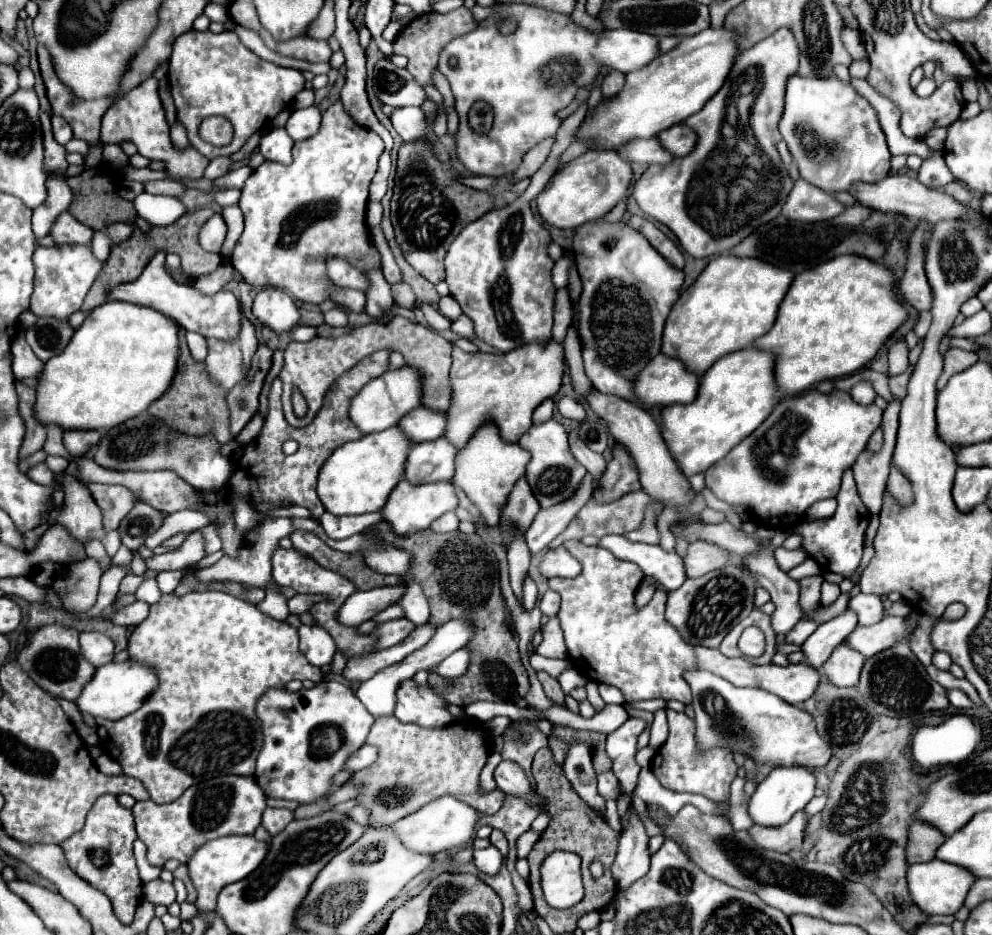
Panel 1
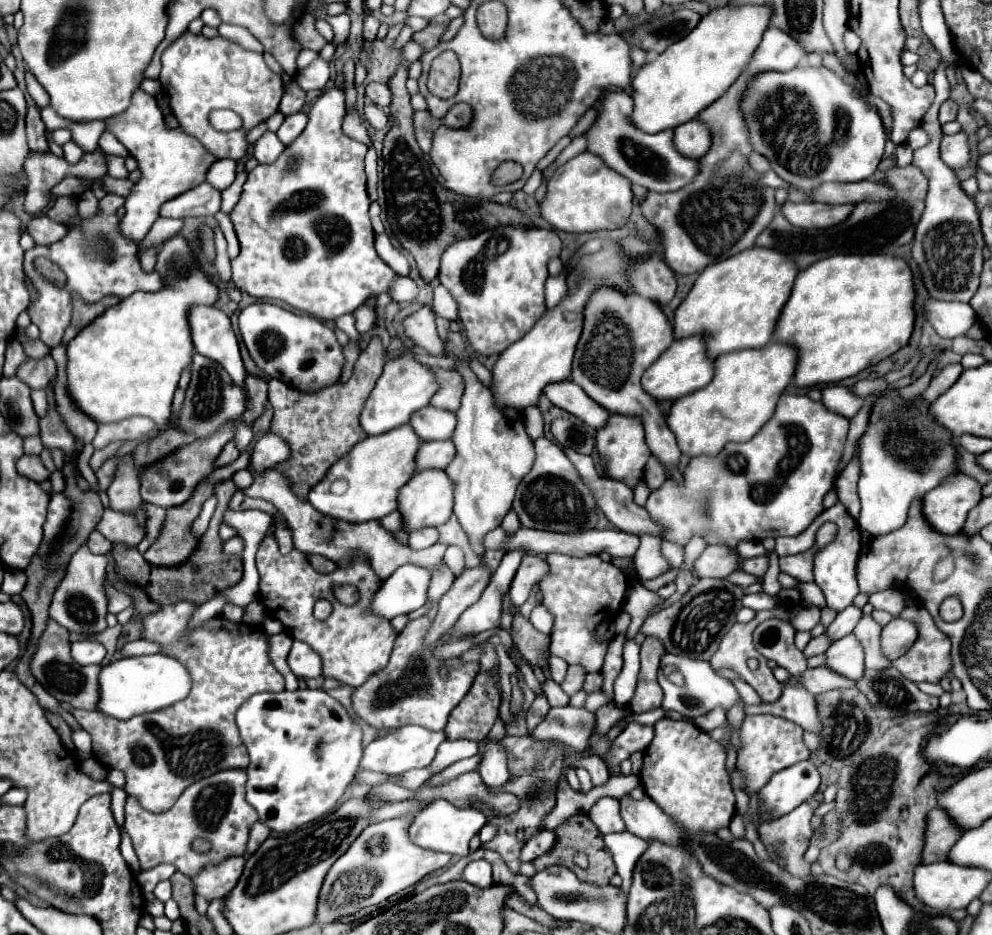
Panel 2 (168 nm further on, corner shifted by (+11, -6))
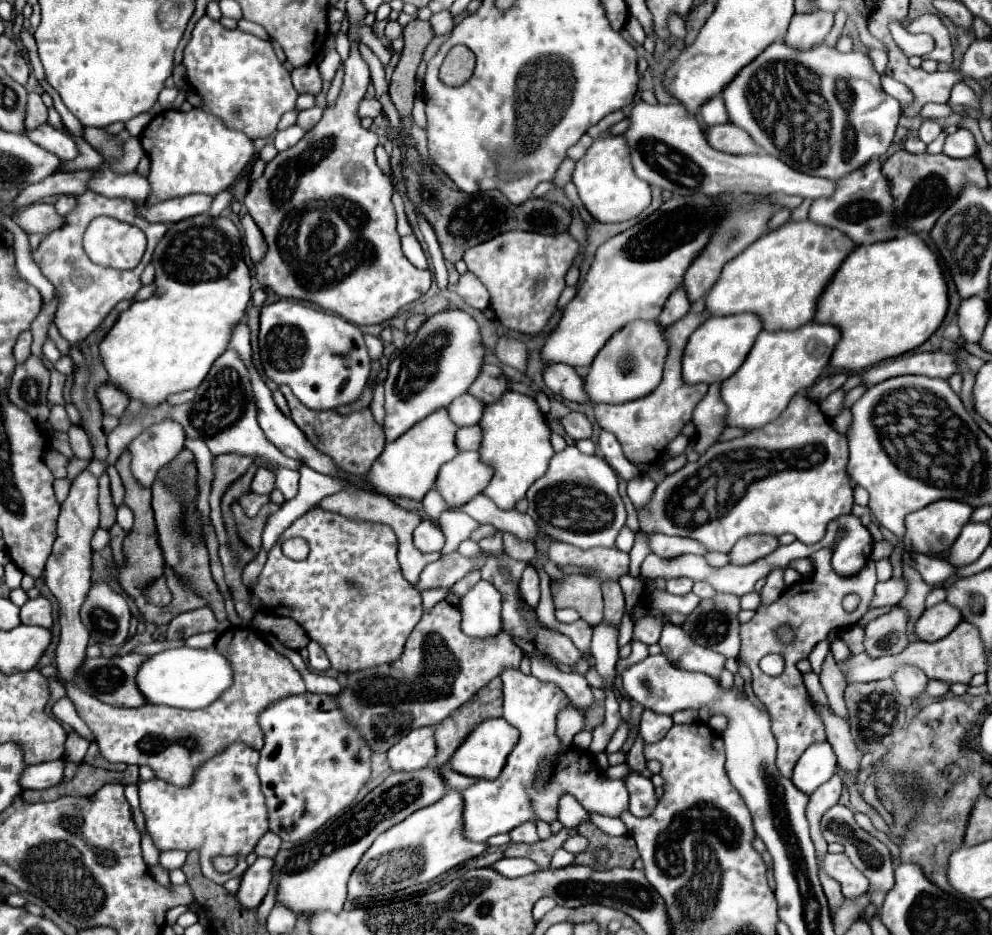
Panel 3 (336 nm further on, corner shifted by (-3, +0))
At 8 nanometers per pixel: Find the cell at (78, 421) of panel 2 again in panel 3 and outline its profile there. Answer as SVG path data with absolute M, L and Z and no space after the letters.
M107 384L107 386L99 388L99 402L101 402L101 408L105 414L119 418L129 404L129 396L123 390L119 390L117 386Z

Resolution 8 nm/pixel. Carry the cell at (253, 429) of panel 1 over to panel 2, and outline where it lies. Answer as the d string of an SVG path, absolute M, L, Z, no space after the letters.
M231 440L231 442L229 442L225 448L223 448L223 454L219 456L219 460L217 460L217 466L225 466L225 464L233 462L237 456L239 456L237 444L235 444L235 440Z

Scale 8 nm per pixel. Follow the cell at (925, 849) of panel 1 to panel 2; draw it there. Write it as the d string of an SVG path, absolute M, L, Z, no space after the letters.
M933 808L925 820L925 846L921 852L921 864L941 862L947 858L949 848L959 840L961 832L953 830L953 822L945 818L941 808Z

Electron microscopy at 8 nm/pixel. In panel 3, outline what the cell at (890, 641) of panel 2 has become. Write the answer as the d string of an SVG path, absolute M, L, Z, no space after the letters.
M941 602L923 612L923 616L915 624L915 632L919 640L937 642L945 638L947 634L951 634L961 620L963 620L963 614L959 608L955 608L953 604Z

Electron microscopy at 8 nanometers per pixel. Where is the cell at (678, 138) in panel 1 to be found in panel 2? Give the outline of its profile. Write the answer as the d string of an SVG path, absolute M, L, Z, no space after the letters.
M689 120L689 122L685 122L685 124L675 128L673 144L675 144L677 152L683 154L685 158L697 160L711 146L709 128L703 122L699 122L699 120Z

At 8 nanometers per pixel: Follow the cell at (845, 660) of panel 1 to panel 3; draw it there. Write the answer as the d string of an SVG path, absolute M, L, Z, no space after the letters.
M901 604L893 606L885 616L873 620L865 628L865 652L875 658L903 652L909 644L907 622L909 612Z

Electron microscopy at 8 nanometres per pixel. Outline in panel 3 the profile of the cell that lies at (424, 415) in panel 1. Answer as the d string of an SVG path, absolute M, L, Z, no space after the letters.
M463 394L449 404L451 420L455 420L455 424L459 424L459 426L477 424L483 416L483 410L485 410L485 402L471 394Z

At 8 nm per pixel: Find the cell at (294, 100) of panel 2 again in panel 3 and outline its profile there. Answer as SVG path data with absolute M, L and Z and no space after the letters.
M311 62L309 66L301 66L291 72L293 86L299 90L299 94L319 94L321 92L321 76L317 70L317 64Z

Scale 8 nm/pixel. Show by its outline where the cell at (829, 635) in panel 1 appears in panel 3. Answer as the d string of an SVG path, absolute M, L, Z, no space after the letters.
M889 578L887 582L877 582L873 606L895 606L901 602L901 598L907 594L907 580L901 578Z

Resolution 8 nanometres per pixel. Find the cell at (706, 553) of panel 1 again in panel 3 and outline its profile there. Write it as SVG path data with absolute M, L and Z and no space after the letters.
M753 534L753 536L747 536L747 538L739 540L735 544L735 548L729 552L729 558L731 558L731 564L745 566L745 564L751 564L751 562L771 554L773 550L777 550L777 546L779 546L777 536Z

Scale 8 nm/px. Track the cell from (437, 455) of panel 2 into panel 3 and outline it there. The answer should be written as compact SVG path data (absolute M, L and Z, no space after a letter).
M475 424L475 426L465 426L465 428L459 428L459 450L479 450L481 446L481 440L483 440L483 432L481 432L481 426Z

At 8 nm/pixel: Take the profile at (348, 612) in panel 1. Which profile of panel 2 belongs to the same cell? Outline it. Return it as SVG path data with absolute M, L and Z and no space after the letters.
M411 564L401 566L373 594L369 612L387 620L401 614L409 614L425 604L427 584L429 584L429 570Z

